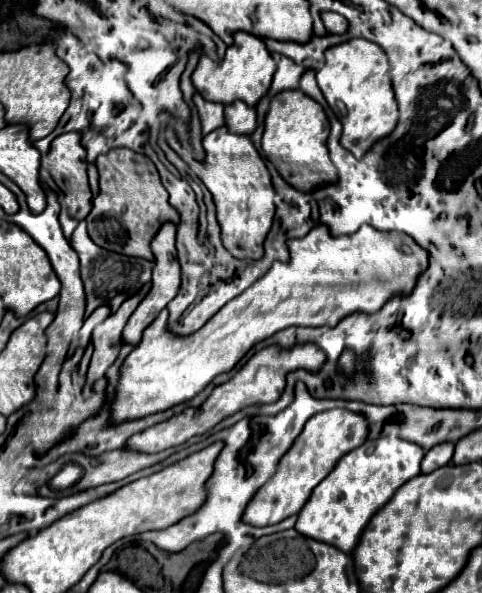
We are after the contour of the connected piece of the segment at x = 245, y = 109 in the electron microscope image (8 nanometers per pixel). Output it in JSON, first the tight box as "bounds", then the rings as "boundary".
{"bounds":[224,101,256,135],"boundary":[[[234,101],[232,105],[224,105],[224,115],[230,133],[250,135],[256,129],[256,111],[244,101]]]}

